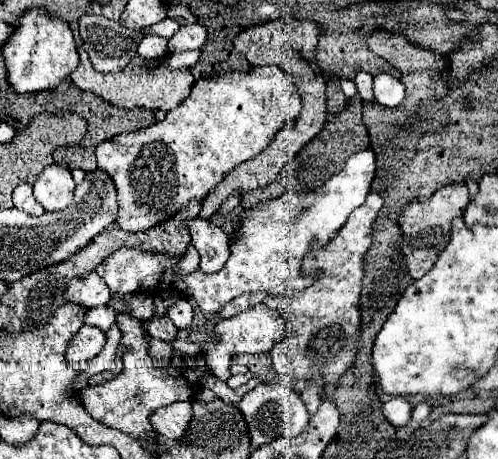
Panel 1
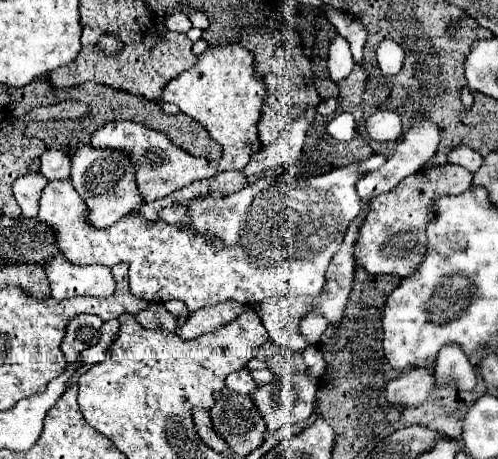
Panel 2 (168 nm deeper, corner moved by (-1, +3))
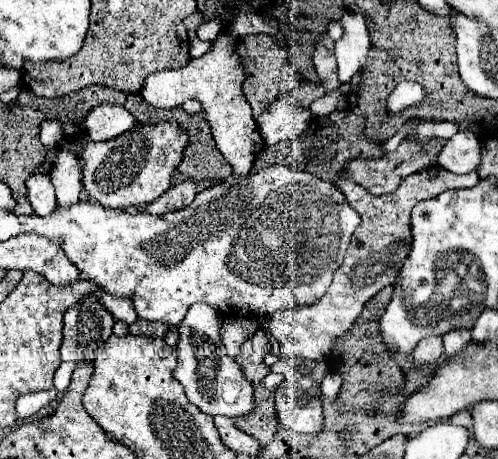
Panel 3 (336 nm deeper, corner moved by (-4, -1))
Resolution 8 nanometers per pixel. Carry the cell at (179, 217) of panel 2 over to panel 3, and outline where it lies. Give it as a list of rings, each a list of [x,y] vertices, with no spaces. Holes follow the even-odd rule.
[[[178,180],[172,188],[168,188],[168,192],[164,192],[164,196],[160,196],[160,200],[154,200],[144,210],[148,214],[164,214],[170,210],[180,210],[194,200],[196,192],[198,190],[192,180]]]

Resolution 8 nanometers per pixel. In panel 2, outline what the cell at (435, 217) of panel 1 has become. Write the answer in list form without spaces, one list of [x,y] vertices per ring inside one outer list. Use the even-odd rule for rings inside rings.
[[[447,164],[439,168],[425,168],[417,174],[405,178],[395,190],[381,194],[373,200],[369,214],[359,230],[355,260],[373,276],[393,274],[393,276],[409,276],[425,260],[427,236],[425,228],[429,220],[433,220],[433,200],[437,196],[457,196],[471,188],[473,174],[457,164]]]

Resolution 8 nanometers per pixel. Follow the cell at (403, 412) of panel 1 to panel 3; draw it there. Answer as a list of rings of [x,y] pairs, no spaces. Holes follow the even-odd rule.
[[[426,336],[424,340],[420,340],[420,344],[414,348],[412,356],[414,356],[414,366],[420,368],[424,364],[428,366],[436,366],[436,362],[442,356],[442,336]]]

